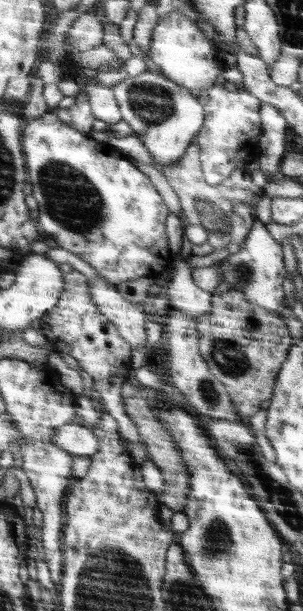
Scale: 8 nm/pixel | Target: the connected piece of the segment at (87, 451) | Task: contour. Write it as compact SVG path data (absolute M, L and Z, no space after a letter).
M75 422L65 425L55 431L55 441L60 449L75 456L91 457L99 451L99 440L93 433L92 427Z

